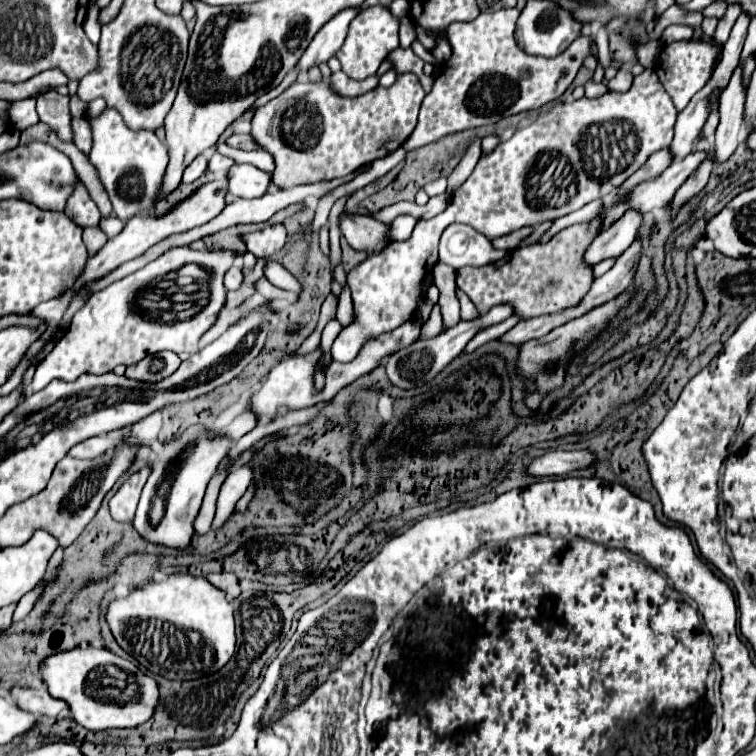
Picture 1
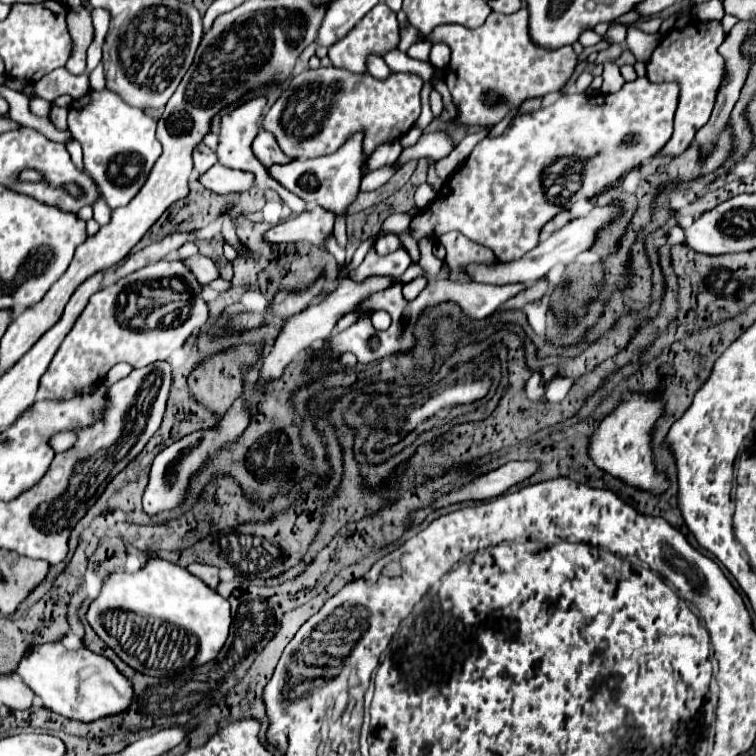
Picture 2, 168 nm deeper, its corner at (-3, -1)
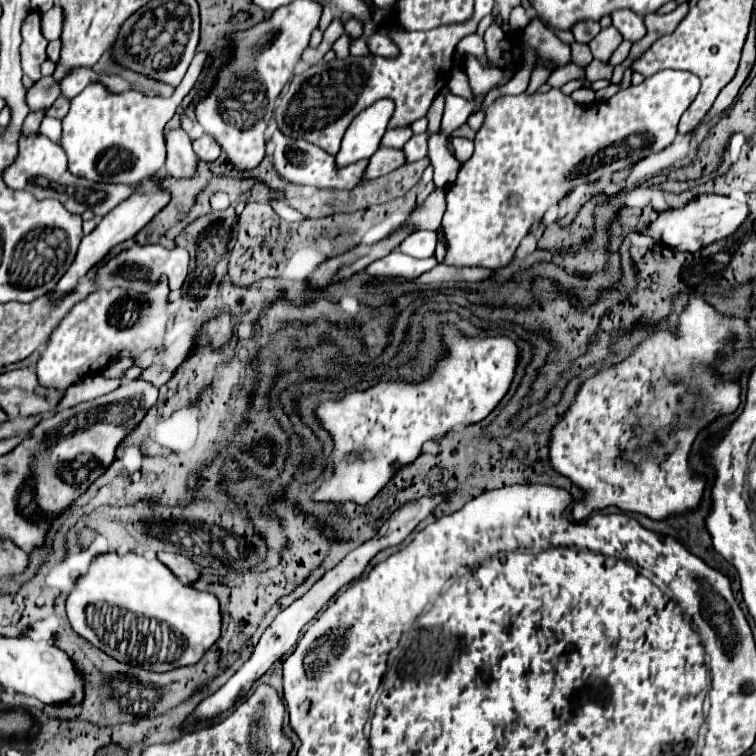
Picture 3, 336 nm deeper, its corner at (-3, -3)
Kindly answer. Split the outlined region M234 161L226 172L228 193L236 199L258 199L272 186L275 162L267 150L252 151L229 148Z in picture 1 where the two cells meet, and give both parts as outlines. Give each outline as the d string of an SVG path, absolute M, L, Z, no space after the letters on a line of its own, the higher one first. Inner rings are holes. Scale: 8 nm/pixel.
M229 148L229 154L234 163L247 163L260 168L267 174L274 174L275 162L272 154L269 154L267 150L257 149L252 151L235 150L235 148Z
M234 163L225 175L228 193L236 199L258 199L272 186L272 174L247 163Z

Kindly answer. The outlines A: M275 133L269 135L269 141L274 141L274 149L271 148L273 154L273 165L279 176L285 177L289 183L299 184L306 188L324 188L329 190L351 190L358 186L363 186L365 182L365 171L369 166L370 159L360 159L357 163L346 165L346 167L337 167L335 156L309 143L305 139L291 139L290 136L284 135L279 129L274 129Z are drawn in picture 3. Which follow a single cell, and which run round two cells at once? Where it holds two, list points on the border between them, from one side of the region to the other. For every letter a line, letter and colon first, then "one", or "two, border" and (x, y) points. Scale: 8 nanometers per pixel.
A: one

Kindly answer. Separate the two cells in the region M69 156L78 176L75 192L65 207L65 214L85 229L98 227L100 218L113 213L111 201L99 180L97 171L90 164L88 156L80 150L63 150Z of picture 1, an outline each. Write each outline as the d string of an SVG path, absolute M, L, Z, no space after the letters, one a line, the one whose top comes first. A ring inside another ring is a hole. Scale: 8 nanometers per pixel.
M71 148L63 150L63 152L71 159L78 181L81 181L87 192L89 192L89 196L99 208L101 216L110 216L113 213L111 201L109 201L109 196L103 189L103 185L101 185L97 171L90 164L88 156L80 150L71 150Z
M78 181L75 192L72 193L70 200L66 204L65 214L83 229L86 227L98 227L102 217L99 208L97 208L81 181Z

